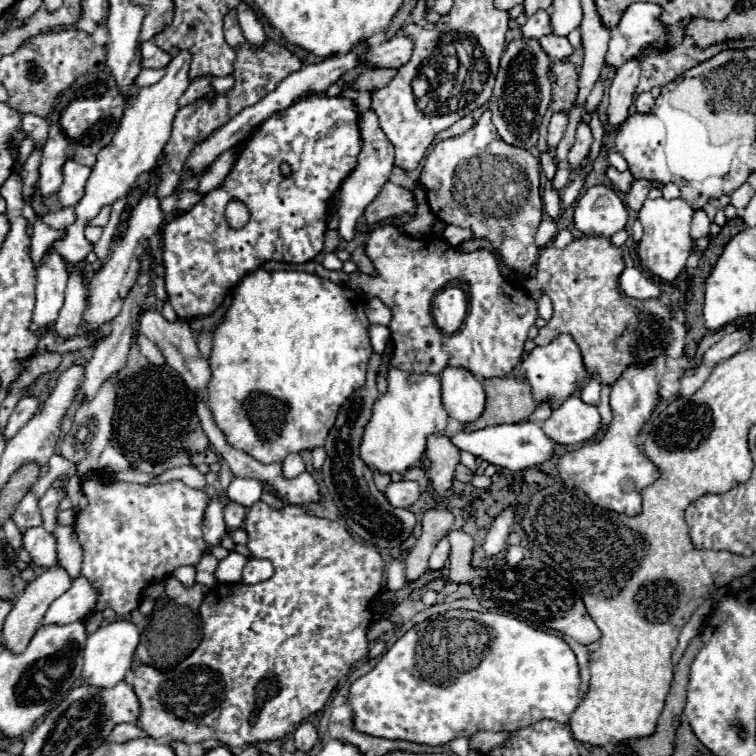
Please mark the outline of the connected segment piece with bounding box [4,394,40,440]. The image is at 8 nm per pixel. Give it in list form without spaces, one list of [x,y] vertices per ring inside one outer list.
[[[26,394],[26,396],[16,404],[16,408],[14,408],[14,412],[12,412],[10,420],[8,420],[6,432],[4,432],[6,440],[10,440],[10,438],[32,418],[32,414],[38,410],[38,406],[40,406],[40,398],[34,396],[34,394]]]

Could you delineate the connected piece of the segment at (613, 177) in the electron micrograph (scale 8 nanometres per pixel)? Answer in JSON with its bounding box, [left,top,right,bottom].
[606,166,634,192]

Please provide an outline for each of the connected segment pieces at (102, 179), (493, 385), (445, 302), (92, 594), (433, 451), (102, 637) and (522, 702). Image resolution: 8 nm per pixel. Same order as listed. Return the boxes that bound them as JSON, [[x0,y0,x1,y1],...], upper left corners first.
[[52,52,192,266],[464,378,538,430],[432,284,468,332],[44,576,100,624],[426,436,460,502],[82,618,140,688],[348,610,580,746]]

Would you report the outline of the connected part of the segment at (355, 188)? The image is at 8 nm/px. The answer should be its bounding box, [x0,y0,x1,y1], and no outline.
[337,110,394,241]

